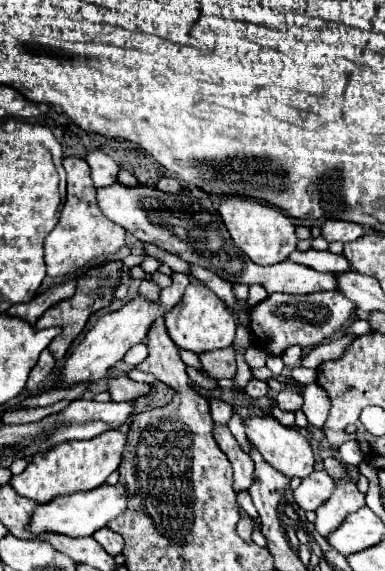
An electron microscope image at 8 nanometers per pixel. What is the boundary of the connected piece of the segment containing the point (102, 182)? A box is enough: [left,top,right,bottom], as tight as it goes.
[86,150,118,186]

